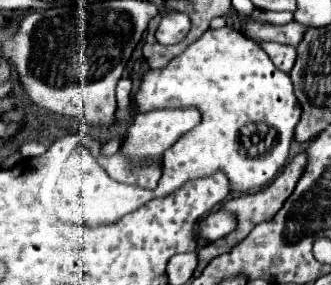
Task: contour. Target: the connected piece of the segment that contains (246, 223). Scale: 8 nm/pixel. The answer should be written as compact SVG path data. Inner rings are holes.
M298 153L282 171L280 171L280 175L268 185L268 187L264 187L262 191L258 191L258 193L252 193L252 195L242 195L242 197L236 197L236 199L230 199L230 201L226 201L226 203L222 203L222 209L224 211L230 211L230 213L236 213L236 229L232 231L232 233L228 233L228 237L224 237L224 241L226 241L226 251L234 245L234 243L238 243L238 241L242 241L258 223L264 223L264 221L270 221L278 211L280 211L280 207L284 205L284 201L290 197L290 193L294 191L294 187L296 187L296 181L300 179L300 175L302 175L302 171L304 171L304 165L306 165L306 155L304 153Z

